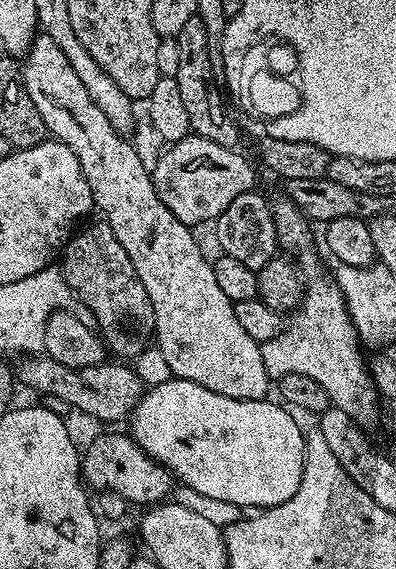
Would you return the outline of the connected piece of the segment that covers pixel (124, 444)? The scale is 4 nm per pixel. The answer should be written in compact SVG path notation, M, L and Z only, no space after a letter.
M124 431L100 433L89 443L88 450L83 450L80 459L80 476L89 490L114 491L122 495L122 499L139 507L167 502L174 488L174 478L168 469L146 455L136 440Z

